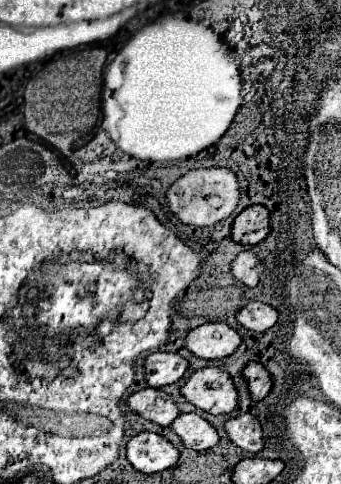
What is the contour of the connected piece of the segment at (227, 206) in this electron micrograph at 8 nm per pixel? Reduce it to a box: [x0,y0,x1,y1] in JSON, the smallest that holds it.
[168,168,240,226]

